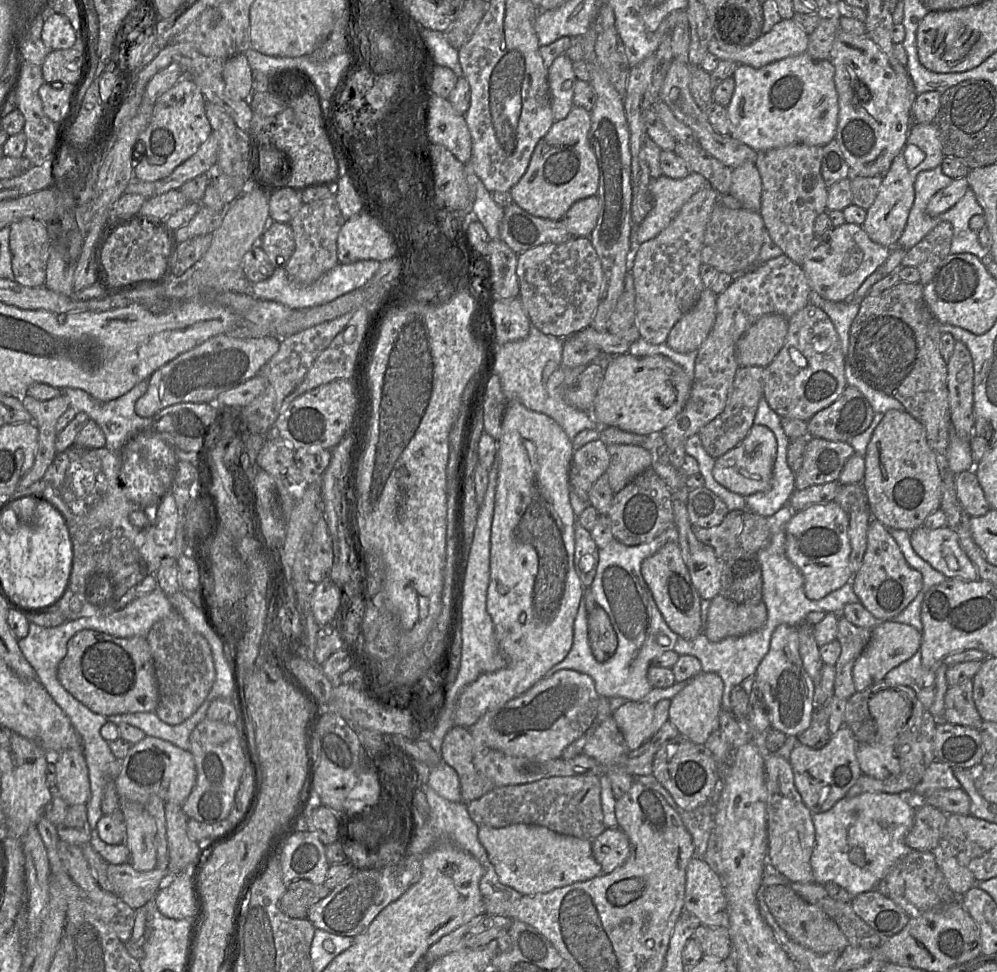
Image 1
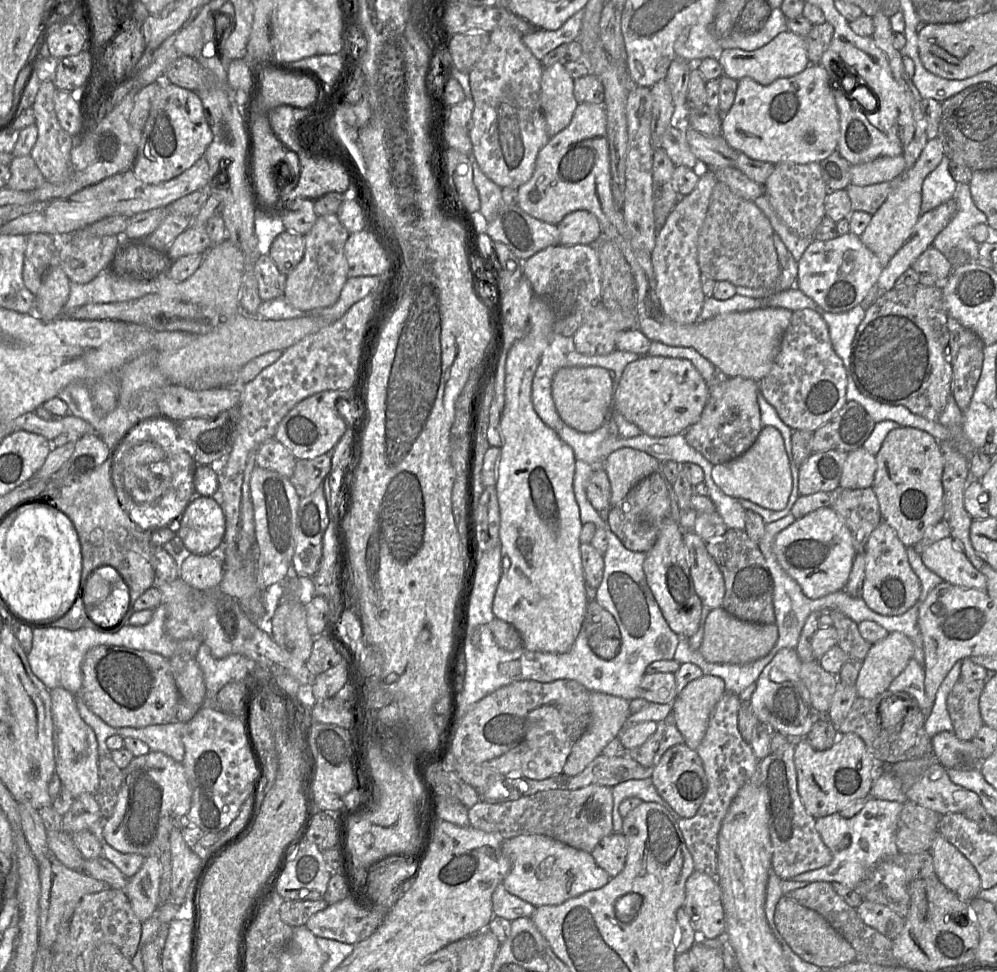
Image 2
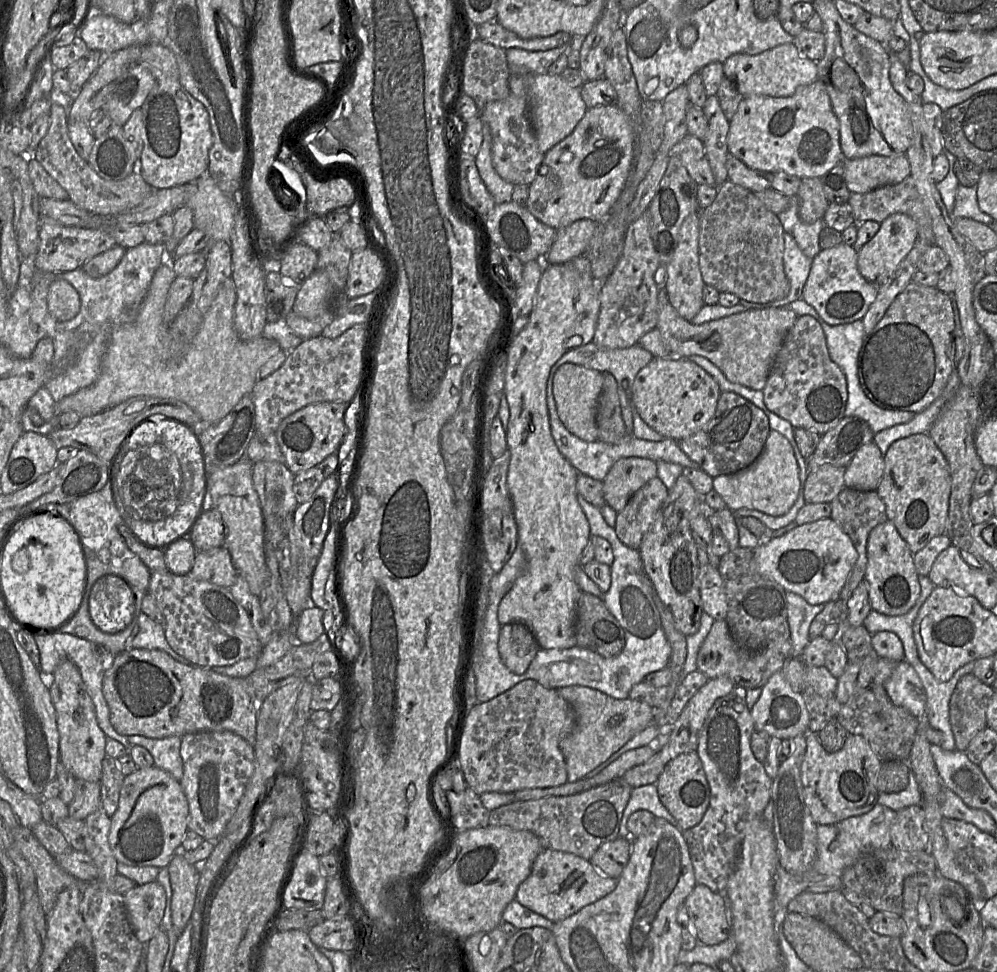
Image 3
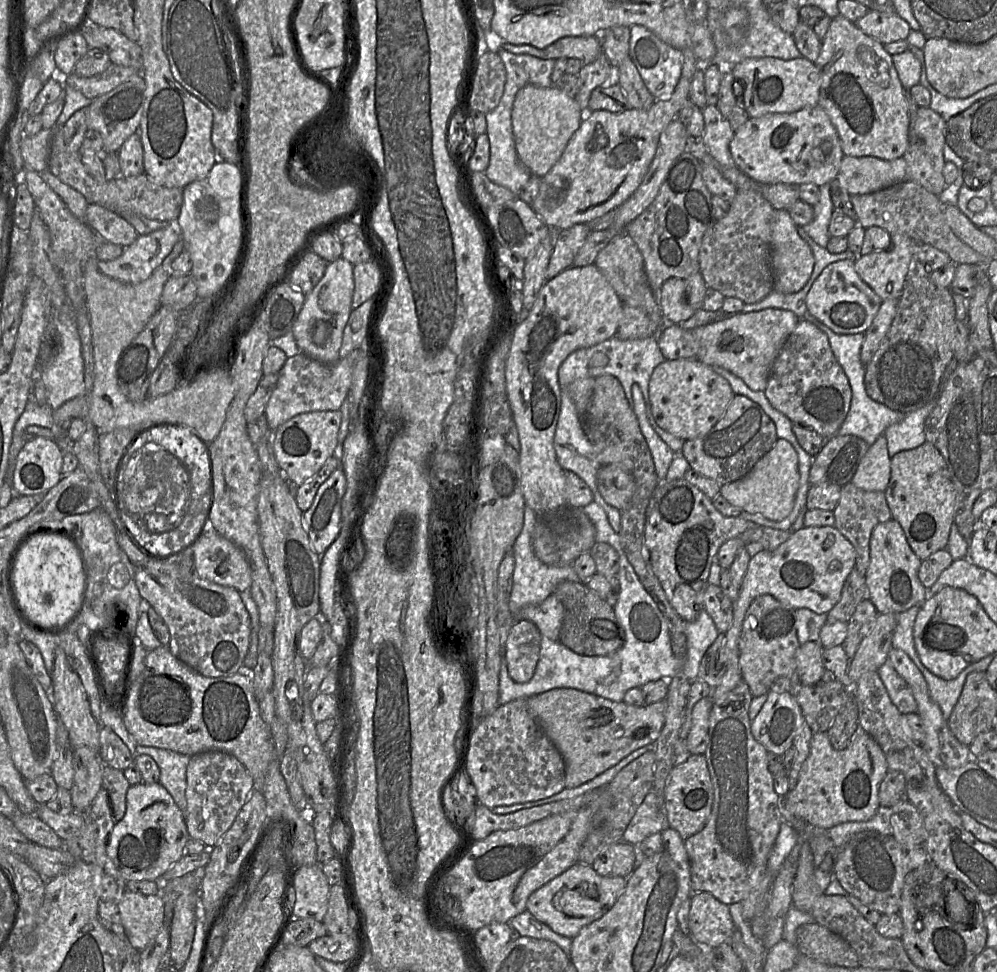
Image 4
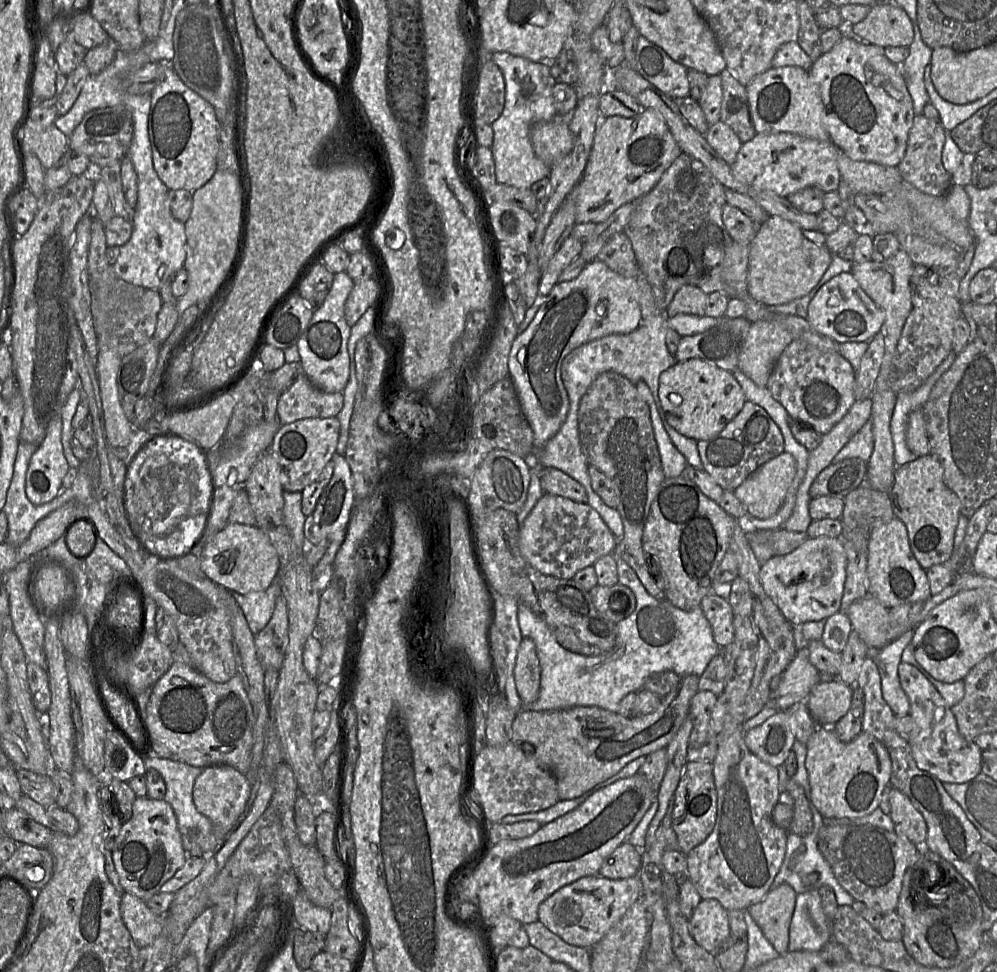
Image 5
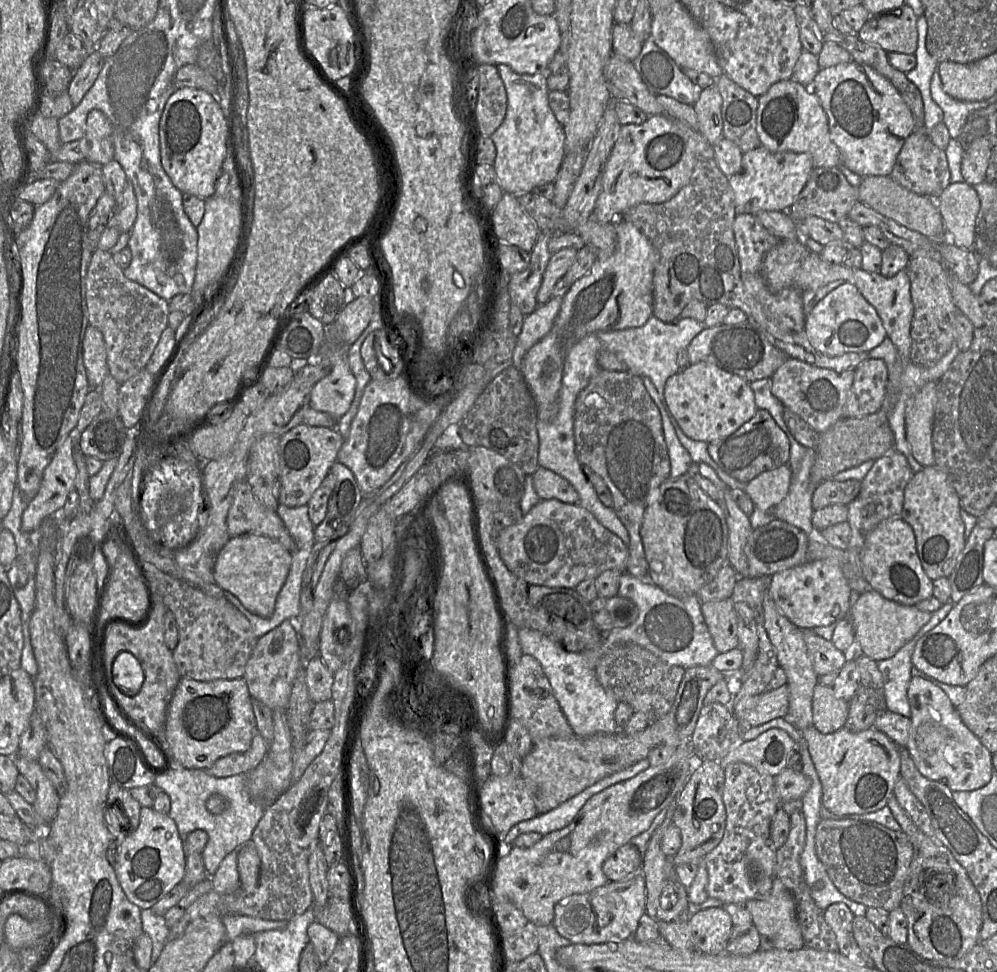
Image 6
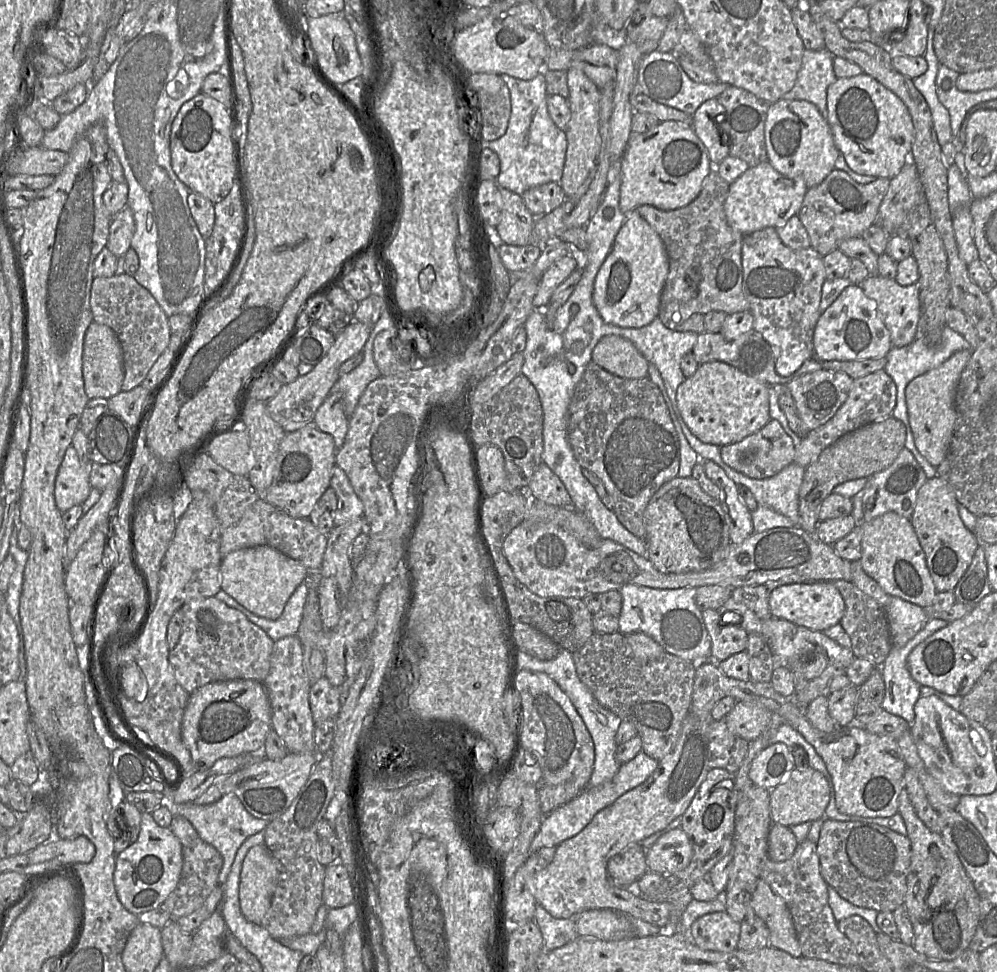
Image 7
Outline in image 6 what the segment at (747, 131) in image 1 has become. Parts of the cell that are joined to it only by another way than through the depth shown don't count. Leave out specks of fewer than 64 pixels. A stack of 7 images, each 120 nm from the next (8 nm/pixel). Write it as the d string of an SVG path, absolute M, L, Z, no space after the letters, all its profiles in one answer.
M762 145L743 153L740 171L728 178L736 214L754 215L759 211L788 212L813 169L812 158L807 153L771 152Z

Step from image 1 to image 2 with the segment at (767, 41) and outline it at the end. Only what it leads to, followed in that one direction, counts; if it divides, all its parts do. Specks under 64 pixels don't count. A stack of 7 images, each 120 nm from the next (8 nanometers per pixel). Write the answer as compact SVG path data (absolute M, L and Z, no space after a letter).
M789 30L781 32L768 44L754 51L724 50L719 56L718 62L721 64L725 76L736 81L749 77L763 86L770 85L779 78L795 76L811 64L807 57L805 38Z

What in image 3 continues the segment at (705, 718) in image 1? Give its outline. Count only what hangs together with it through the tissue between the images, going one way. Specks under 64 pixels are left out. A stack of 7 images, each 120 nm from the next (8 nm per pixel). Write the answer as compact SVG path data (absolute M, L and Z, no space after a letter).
M728 677L708 679L686 705L691 728L700 732L714 702L718 698L729 694L735 686L736 684Z

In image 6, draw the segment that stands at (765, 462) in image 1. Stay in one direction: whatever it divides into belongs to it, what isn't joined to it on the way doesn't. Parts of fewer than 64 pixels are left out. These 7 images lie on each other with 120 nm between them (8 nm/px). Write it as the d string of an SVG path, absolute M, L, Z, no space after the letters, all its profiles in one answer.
M785 464L759 474L746 484L745 492L755 509L770 512L788 494L790 481L791 469Z

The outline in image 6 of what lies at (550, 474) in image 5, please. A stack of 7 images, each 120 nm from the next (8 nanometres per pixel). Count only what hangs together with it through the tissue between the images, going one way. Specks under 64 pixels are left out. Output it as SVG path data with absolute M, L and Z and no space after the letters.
M539 466L532 476L540 500L556 499L566 504L579 505L578 492L560 475Z

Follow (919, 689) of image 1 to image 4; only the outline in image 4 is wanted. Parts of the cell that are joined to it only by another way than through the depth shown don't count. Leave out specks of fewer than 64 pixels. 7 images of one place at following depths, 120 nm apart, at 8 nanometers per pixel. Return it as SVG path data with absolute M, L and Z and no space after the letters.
M889 659L877 673L894 705L903 714L917 713L917 702L907 682L898 674Z

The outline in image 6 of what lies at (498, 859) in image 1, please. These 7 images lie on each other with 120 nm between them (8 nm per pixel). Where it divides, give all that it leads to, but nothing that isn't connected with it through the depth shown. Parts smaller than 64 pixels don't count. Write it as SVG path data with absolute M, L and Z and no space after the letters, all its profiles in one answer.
M641 873L625 880L609 881L590 892L561 899L554 907L552 925L571 944L601 944L633 938L641 917L646 914L646 885Z

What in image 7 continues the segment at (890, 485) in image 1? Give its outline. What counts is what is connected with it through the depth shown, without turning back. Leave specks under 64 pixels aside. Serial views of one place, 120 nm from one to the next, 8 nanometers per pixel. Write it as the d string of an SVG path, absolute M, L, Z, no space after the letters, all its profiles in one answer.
M939 476L927 479L918 491L910 522L924 551L936 590L954 591L981 543L964 525L958 512L958 501L945 480Z

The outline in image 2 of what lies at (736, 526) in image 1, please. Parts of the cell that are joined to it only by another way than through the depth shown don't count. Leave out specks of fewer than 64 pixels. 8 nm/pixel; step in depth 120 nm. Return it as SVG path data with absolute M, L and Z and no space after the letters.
M727 529L723 535L706 541L705 547L723 575L725 594L722 607L742 621L775 624L773 577L758 543L753 542L745 530Z

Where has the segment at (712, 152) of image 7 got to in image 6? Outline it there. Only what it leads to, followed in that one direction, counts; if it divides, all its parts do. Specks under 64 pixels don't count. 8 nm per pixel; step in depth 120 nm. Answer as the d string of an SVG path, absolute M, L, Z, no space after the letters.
M716 86L704 89L694 104L698 118L699 132L713 146L720 140L722 96Z

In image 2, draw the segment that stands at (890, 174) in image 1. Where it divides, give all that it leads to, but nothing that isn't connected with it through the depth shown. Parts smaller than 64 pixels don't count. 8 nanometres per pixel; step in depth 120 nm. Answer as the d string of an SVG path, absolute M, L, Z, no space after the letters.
M938 138L929 139L916 163L905 170L897 187L889 194L885 202L872 215L872 219L860 236L863 244L873 252L880 262L887 266L894 255L907 241L921 216L922 184L924 179L935 170L944 157L942 144Z

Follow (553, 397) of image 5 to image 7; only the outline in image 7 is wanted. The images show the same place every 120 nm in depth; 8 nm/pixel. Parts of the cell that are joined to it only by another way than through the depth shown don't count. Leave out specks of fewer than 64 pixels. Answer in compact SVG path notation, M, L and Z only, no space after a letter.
M635 210L625 214L625 222L615 237L612 250L596 275L592 298L606 323L641 328L658 316L669 259L663 241L649 223Z

